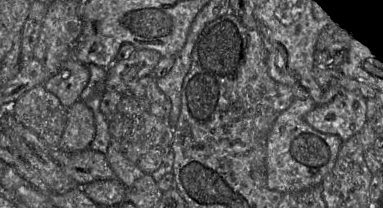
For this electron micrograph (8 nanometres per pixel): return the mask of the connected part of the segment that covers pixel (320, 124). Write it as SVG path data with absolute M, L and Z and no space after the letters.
M341 86L324 89L316 107L305 115L305 121L316 130L348 140L364 127L367 99Z

